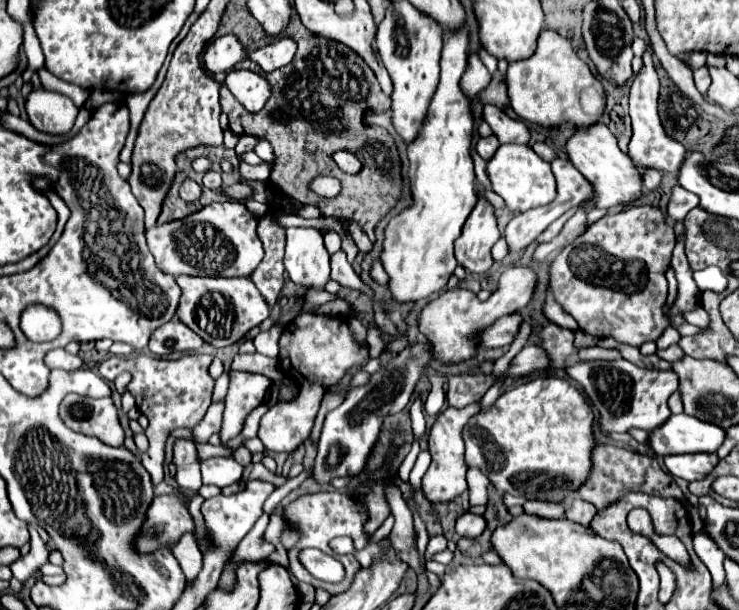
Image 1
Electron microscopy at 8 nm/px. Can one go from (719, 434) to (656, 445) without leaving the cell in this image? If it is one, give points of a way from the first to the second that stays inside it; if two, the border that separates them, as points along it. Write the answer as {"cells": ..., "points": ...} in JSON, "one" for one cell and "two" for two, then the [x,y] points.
{"cells":"one","points":[[663,450]]}

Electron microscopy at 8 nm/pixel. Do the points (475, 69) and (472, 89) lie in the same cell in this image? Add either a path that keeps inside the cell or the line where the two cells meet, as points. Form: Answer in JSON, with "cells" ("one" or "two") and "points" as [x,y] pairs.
{"cells":"one","points":[[473,79]]}

